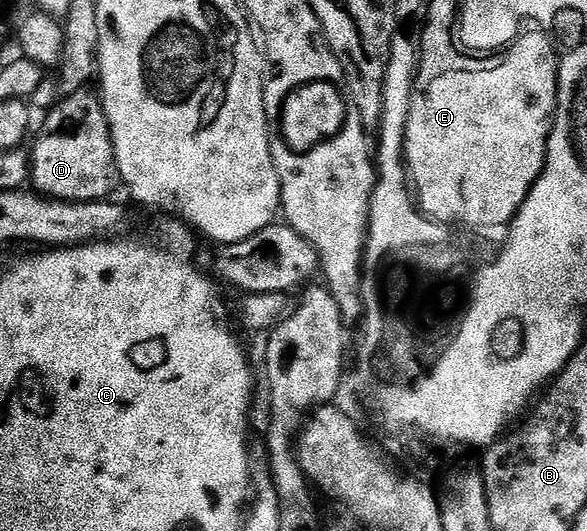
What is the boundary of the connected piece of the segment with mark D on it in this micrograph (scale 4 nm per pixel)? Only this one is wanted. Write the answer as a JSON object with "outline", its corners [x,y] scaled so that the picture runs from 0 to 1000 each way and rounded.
{"outline":[[[140,169],[123,181],[106,183],[90,203],[78,213],[73,243],[61,247],[60,273],[49,279],[49,347],[70,369],[85,369],[90,377],[118,377],[147,380],[174,377],[187,371],[189,337],[199,331],[196,315],[196,284],[189,267],[186,230],[175,213],[175,192],[155,169]]]}

